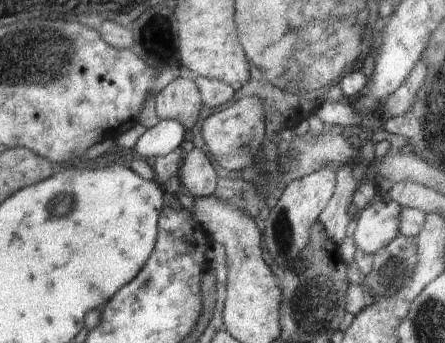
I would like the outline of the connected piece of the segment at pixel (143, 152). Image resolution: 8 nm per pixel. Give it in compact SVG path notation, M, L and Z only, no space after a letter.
M159 119L158 123L146 129L138 139L135 149L141 157L153 160L180 148L180 143L189 138L189 132L176 120Z

